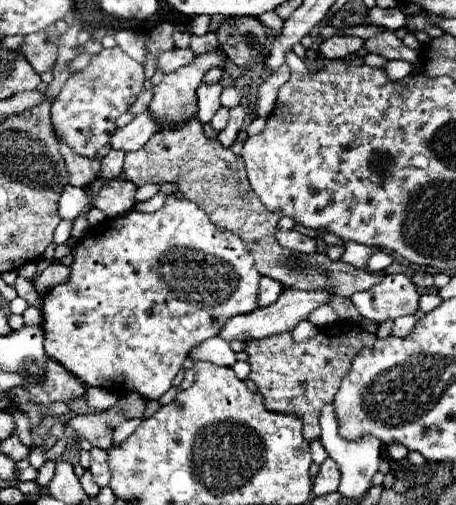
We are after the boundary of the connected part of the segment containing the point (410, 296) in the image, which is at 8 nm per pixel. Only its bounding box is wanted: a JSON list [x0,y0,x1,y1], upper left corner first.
[350,274,420,322]

